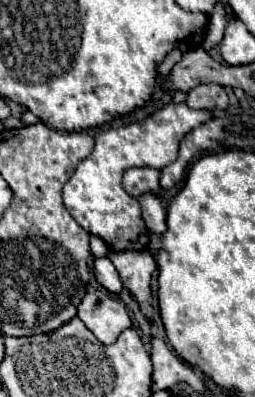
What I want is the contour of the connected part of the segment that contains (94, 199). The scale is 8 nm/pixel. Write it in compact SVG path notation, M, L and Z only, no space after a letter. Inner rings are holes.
M180 103L166 105L144 121L132 121L124 127L106 129L98 133L94 151L84 161L80 161L76 173L72 173L72 177L64 185L66 209L78 221L80 227L104 239L112 251L146 249L150 237L142 219L140 203L136 197L124 191L122 175L130 167L162 169L170 165L170 161L174 161L174 157L178 155L180 139L202 123L208 123L212 117L214 115L210 109L190 109L186 103Z

